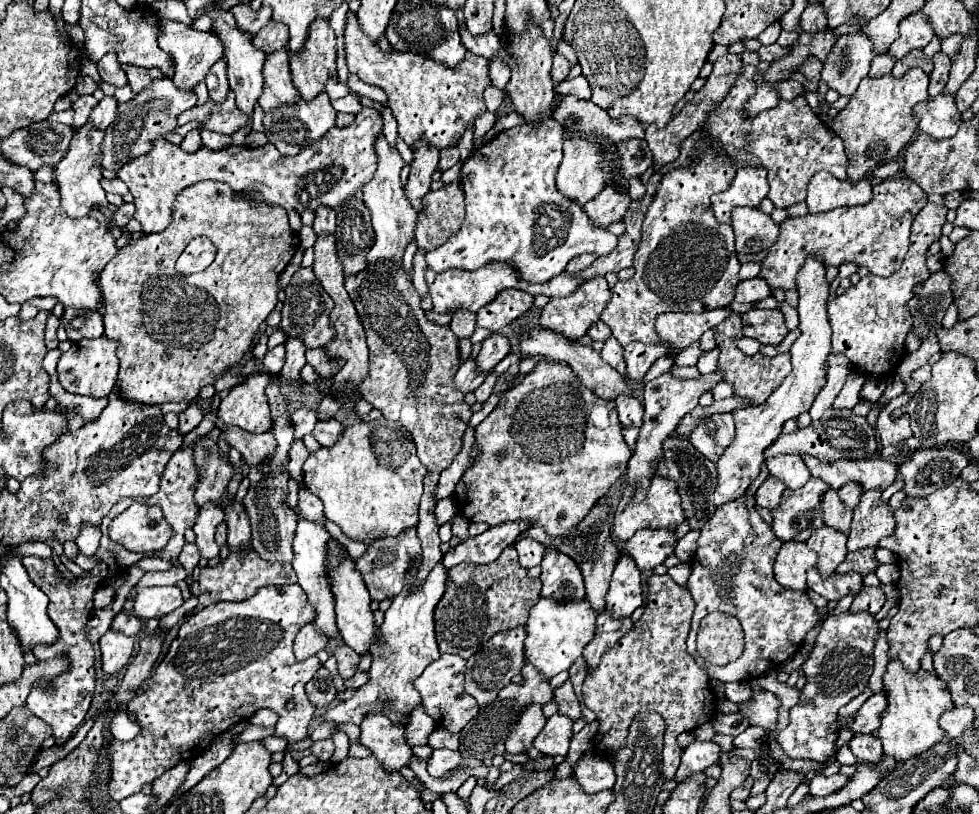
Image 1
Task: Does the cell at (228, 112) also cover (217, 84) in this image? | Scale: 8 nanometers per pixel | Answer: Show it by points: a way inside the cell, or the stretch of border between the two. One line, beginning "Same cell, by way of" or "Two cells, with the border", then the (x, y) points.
Two cells, with the border (209, 99), (213, 102), (213, 104), (222, 104), (227, 100), (228, 94), (231, 91)

